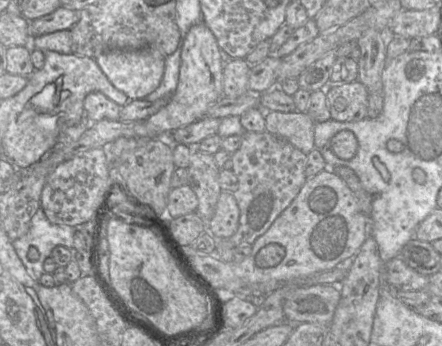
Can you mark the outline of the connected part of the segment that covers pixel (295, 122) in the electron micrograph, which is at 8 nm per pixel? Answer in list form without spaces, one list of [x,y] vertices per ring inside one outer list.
[[[264,112],[266,132],[288,141],[305,155],[315,148],[315,122],[306,112]]]

